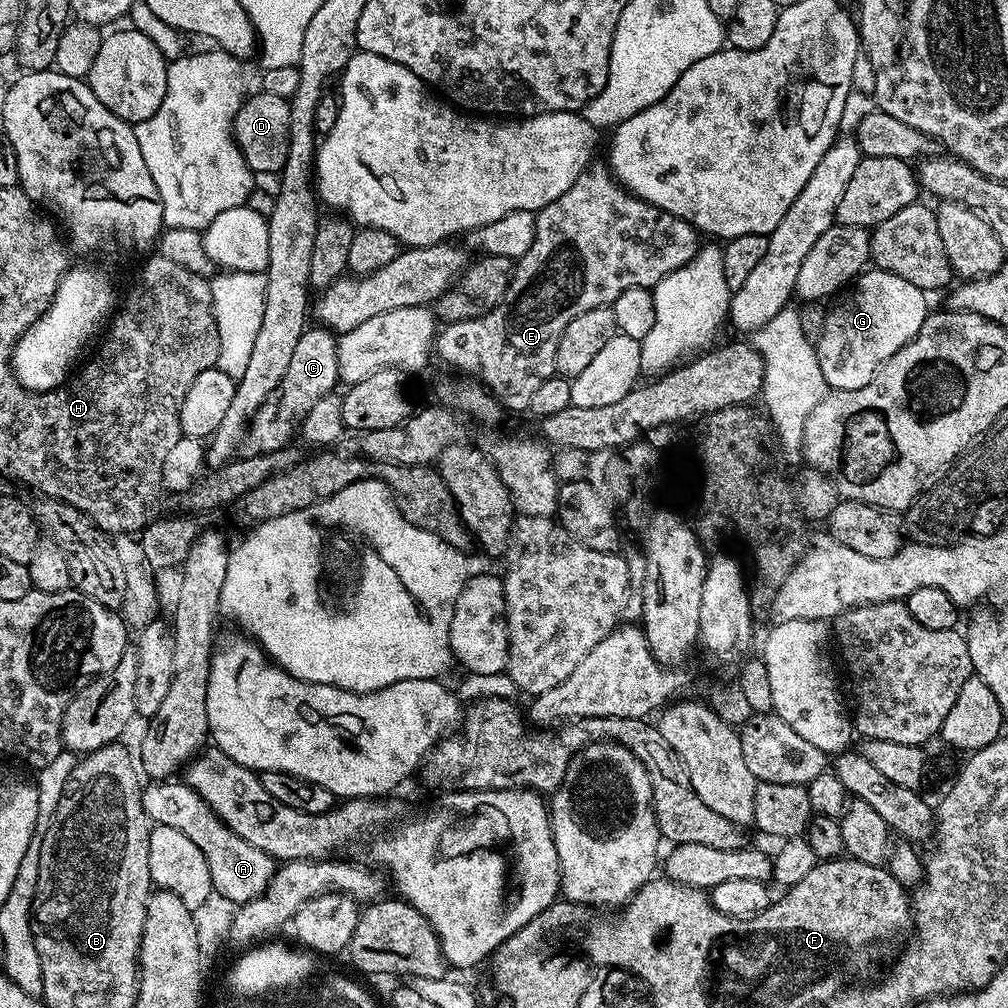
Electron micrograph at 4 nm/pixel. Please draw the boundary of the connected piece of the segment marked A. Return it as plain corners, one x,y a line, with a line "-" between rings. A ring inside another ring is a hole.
148,782
143,785
140,802
144,813
153,825
170,826
170,830
178,830
202,850
206,858
206,866
210,870
212,887
215,895
225,896
239,906
254,898
263,896
268,890
268,883
278,867
277,861
270,854
258,850
258,846
250,846
244,838
238,838
230,826
226,826
208,808
208,803
200,797
186,782

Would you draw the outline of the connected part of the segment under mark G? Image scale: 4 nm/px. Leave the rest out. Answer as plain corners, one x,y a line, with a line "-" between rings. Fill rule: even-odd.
875,266
861,272
851,287
835,301
837,304
827,309
828,317
822,338
815,345
818,365
821,366
829,389
838,392
858,390
869,384
876,377
876,371
894,354
898,354
902,346
909,344
918,334
918,330
922,330
925,318
930,315
927,299
929,297
923,288
914,286
914,282
906,282
906,278
898,278
898,274
890,274

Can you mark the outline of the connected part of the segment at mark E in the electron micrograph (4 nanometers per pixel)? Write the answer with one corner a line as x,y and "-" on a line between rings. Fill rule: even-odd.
599,162
593,163
587,172
578,174
578,182
574,182
574,186
570,186
570,190
566,190
566,194
562,194
562,198
554,198
554,202
550,202
550,206
546,206
535,213
534,242
530,242
530,250
526,250
526,254
522,254
515,261
510,286
500,302
494,305
484,316
470,318
466,322
458,322
457,324
443,325
434,341
434,352
437,357
440,355
450,367
465,372
468,375
465,377
476,378
476,375
480,375
478,377
479,383
487,388
496,397
496,403
503,406
507,411
509,408
512,412
521,411
523,413
530,406
530,397
536,392
541,382
546,382
546,378
556,375
556,347
560,341
560,335
564,333
570,322
574,322
574,318
578,318
578,314
586,314
586,310
610,306
616,301
618,294
631,288
647,288
649,290
655,288
659,280
666,278
666,274
686,266
686,262
693,260
702,247
701,237
694,225
666,210
655,208
652,204
639,200
616,181
616,177
603,163
600,164

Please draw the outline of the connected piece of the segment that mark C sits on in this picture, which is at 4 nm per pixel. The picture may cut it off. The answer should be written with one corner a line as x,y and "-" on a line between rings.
323,326
305,327
302,338
298,338
298,347
294,350
292,361
286,370
282,382
278,382
278,386
274,390
274,394
270,394
270,398
266,398
266,402
262,404
258,410
258,414
254,417
248,430
246,437
247,451
253,456
265,456
274,450
282,450
289,447
293,443
292,435
295,437
300,431
300,425
304,423
306,414
310,414
310,410
314,407
314,402
318,402
320,398
326,398
333,395
337,391
336,384
341,383
338,374
338,350
336,349
337,337
329,332

